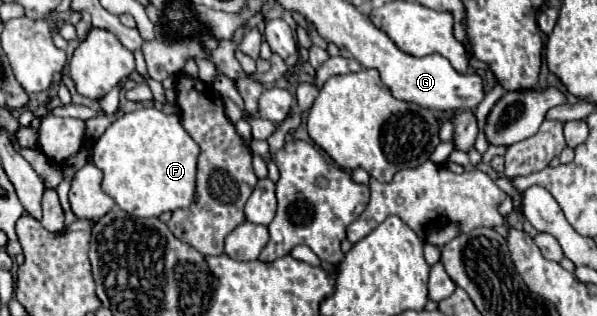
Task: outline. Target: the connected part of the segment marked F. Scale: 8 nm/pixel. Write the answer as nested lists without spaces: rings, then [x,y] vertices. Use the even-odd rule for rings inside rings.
[[[140,109],[116,119],[92,149],[92,163],[102,169],[102,189],[108,193],[120,209],[134,217],[160,217],[164,211],[176,211],[188,207],[194,201],[196,187],[196,161],[200,155],[198,143],[186,133],[176,115],[166,115],[158,109]]]

